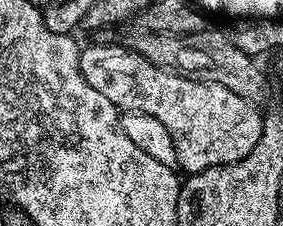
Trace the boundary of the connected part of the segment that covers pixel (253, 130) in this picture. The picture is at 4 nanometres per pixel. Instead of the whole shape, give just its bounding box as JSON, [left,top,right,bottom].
[80,44,264,174]

